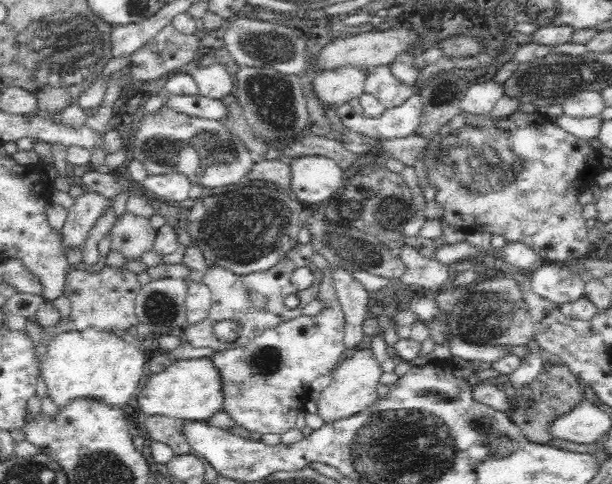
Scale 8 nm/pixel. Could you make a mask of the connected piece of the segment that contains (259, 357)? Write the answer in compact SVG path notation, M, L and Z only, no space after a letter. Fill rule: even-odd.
M318 253L312 263L323 273L319 287L325 309L314 316L300 315L274 328L265 330L243 347L214 351L212 363L221 381L224 411L236 425L252 432L284 434L295 428L298 414L305 412L310 384L332 372L344 359L345 318L336 300L336 288L330 264Z

